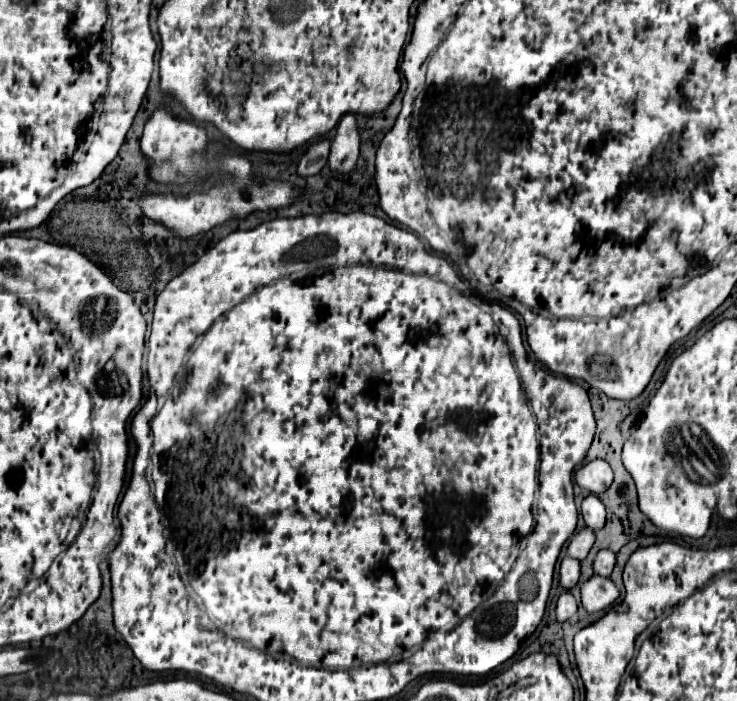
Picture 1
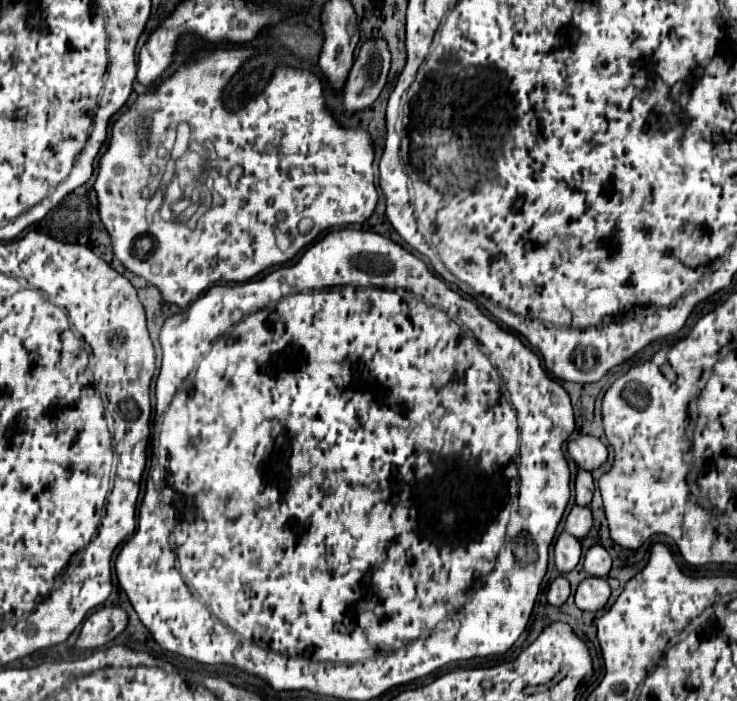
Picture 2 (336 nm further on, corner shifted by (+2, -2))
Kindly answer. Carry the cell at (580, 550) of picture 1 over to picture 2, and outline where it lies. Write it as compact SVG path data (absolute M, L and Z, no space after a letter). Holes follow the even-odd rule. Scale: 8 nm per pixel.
M574 506L566 518L566 532L582 540L592 528L592 512L584 506Z

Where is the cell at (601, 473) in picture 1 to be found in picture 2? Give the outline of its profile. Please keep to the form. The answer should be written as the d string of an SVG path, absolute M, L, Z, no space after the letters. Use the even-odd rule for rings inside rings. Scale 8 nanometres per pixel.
M582 434L580 438L568 442L568 456L578 464L578 468L592 472L608 460L608 450L598 438Z

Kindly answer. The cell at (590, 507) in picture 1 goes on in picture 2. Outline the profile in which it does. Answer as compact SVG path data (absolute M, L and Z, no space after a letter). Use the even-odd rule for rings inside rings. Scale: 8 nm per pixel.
M580 470L576 476L576 504L578 506L590 506L592 502L592 494L594 494L594 482L590 472Z

